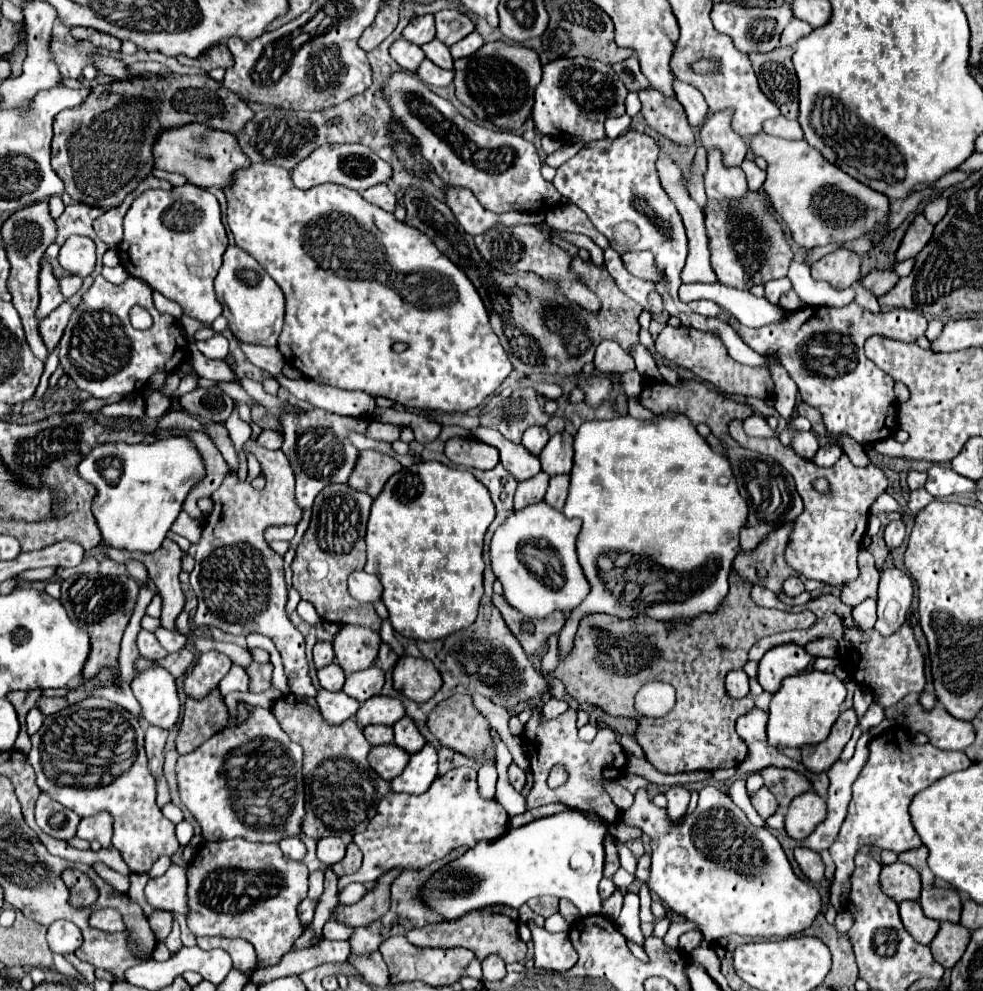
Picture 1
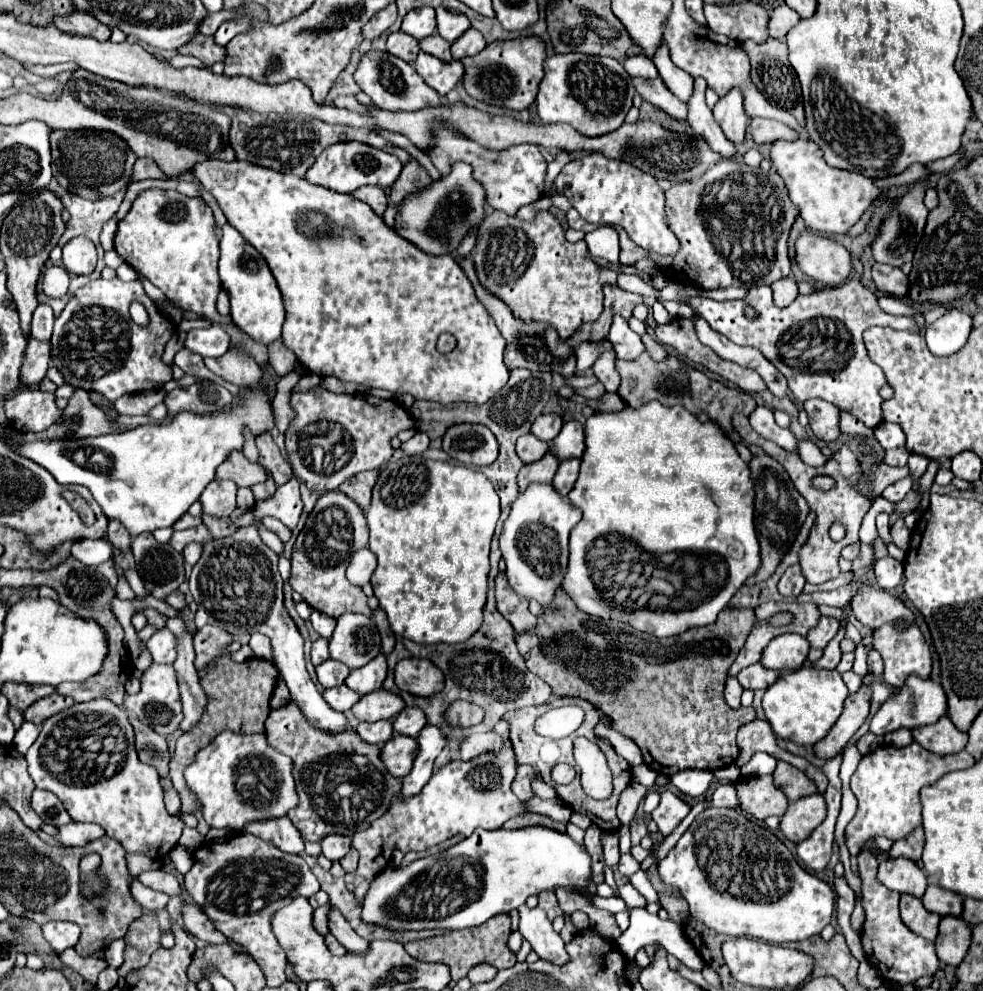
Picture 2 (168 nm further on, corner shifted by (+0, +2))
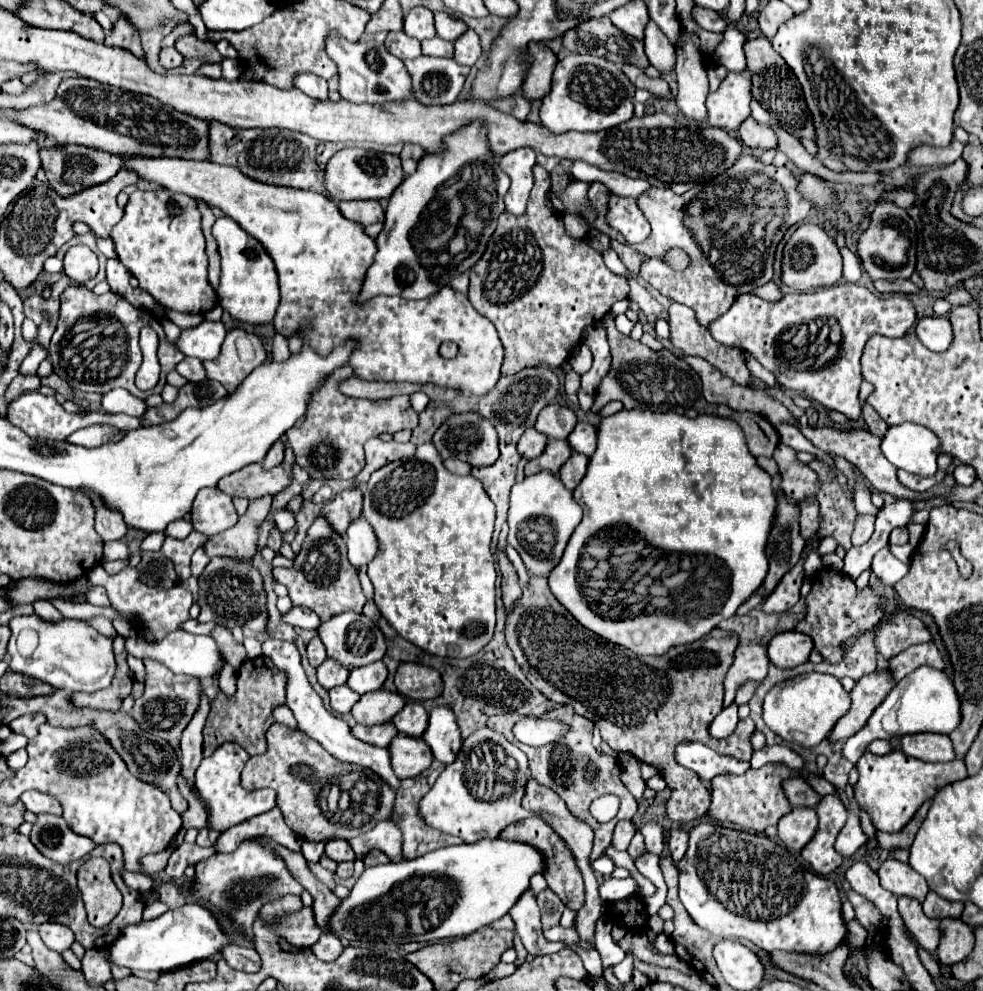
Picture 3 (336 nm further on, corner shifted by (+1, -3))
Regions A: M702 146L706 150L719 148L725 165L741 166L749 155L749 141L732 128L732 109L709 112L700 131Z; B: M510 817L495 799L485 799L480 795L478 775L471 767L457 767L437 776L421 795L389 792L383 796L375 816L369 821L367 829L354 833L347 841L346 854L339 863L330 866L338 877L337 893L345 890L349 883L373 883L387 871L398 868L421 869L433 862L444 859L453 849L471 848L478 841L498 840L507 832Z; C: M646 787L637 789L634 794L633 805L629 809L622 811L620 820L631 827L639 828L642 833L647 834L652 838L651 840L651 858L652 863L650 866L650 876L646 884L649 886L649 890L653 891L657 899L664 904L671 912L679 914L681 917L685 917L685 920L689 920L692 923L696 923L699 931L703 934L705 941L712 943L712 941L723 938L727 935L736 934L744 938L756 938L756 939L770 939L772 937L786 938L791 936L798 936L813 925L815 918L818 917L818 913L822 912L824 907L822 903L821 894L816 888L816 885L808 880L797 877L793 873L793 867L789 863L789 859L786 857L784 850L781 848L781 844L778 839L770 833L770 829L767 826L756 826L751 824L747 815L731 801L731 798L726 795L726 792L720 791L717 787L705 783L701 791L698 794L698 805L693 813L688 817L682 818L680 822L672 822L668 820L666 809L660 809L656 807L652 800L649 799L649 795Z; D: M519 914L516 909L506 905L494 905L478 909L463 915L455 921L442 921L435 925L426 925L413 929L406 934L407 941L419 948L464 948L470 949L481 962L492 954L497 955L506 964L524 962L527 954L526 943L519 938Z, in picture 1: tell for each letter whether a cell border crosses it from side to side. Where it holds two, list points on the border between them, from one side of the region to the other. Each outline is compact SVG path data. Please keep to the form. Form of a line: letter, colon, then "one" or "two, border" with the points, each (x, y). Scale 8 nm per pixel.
A: one
B: two, border (350, 839), (361, 851), (361, 863), (354, 872), (341, 875), (338, 878)
C: one
D: one

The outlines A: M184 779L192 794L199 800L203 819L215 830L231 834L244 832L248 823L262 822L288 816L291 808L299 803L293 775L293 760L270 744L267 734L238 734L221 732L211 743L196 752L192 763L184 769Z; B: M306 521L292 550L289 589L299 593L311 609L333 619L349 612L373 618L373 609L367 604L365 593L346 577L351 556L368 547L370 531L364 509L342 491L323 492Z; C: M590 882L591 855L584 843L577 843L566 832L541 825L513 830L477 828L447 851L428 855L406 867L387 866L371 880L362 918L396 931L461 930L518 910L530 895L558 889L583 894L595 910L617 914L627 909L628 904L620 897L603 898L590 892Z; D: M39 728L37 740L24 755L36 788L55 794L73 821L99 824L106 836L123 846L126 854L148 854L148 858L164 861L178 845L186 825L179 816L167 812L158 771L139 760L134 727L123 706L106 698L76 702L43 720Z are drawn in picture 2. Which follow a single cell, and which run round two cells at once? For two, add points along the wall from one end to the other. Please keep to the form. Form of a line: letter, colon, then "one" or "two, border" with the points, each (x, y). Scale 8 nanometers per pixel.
A: one
B: one
C: one
D: one

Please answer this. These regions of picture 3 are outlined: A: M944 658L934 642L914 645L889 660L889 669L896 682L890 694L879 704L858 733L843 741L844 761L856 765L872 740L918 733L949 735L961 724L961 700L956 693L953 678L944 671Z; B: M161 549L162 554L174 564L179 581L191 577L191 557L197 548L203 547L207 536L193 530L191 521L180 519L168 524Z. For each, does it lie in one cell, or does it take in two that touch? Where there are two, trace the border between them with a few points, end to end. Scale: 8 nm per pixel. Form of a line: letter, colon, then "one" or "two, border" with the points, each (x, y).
A: two, border (943, 669), (931, 665), (919, 665), (897, 683)
B: two, border (192, 531), (183, 538), (165, 535)

